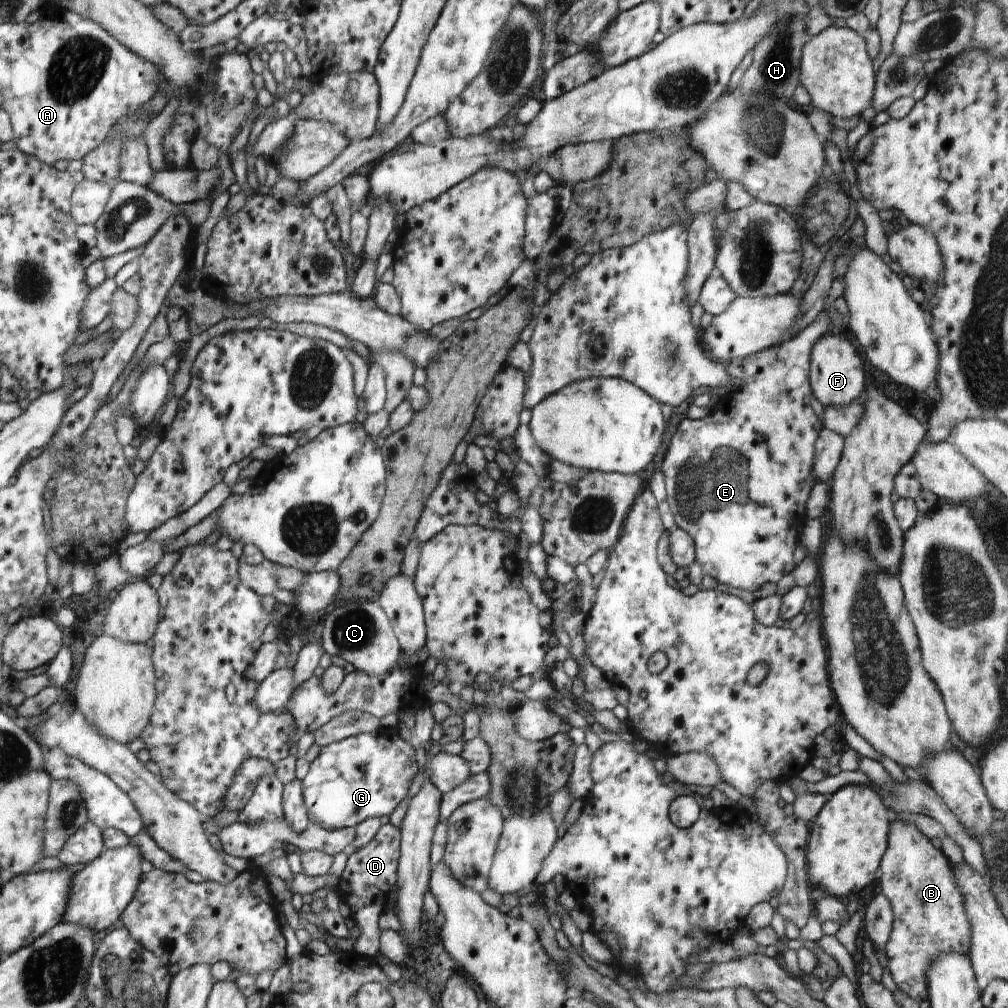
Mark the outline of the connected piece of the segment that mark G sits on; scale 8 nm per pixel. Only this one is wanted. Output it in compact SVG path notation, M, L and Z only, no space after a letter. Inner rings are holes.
M397 726L384 727L323 746L301 780L311 822L325 829L341 829L372 817L390 816L418 772L414 748L402 740L402 735Z

